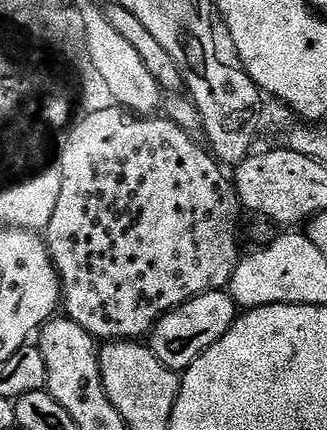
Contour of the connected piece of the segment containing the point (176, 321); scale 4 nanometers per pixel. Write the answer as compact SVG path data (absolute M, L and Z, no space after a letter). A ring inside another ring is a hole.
M208 290L205 294L200 294L196 298L191 298L185 306L180 306L176 310L171 310L169 314L163 315L150 335L150 349L166 368L183 372L188 369L206 348L210 348L236 322L238 317L238 307L224 290Z

